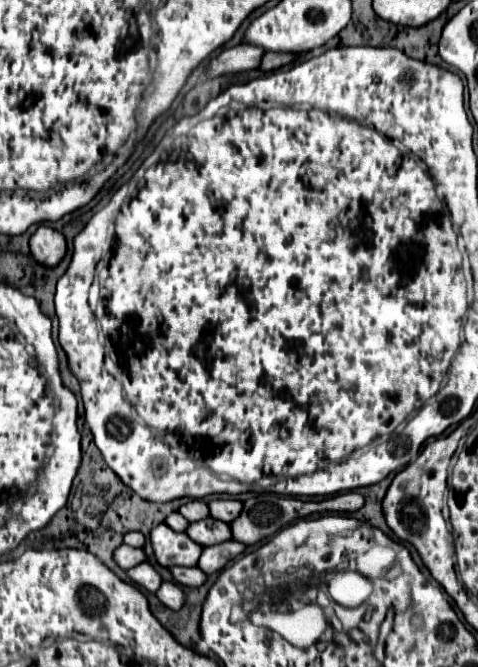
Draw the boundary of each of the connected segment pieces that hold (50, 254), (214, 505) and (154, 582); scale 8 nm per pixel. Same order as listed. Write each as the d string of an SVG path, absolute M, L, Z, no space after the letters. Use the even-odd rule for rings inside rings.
M40 225L30 237L30 253L44 267L56 267L66 255L66 239L60 231Z
M216 499L210 503L210 515L224 523L232 523L242 511L242 503L234 499Z
M140 563L134 569L128 569L128 575L134 579L134 583L138 583L142 589L146 591L158 591L158 587L162 585L162 577L158 575L158 571L150 565L150 563Z

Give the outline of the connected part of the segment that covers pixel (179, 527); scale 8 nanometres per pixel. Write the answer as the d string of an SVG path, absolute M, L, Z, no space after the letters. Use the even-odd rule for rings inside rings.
M170 513L170 515L168 515L168 519L166 519L166 525L168 525L168 527L172 527L174 531L180 531L180 533L182 533L182 531L186 531L186 529L188 529L188 525L190 525L190 523L188 523L182 515L178 515L178 513Z

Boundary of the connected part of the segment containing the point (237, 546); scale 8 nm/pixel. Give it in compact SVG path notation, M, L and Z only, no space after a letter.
M226 541L226 543L220 543L220 545L212 545L212 547L204 547L202 551L202 557L198 561L198 567L212 575L216 571L222 571L234 557L238 557L242 551L246 549L244 543L240 541Z

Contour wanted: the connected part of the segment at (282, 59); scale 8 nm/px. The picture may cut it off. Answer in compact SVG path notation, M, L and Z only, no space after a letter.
M270 51L262 57L260 69L262 71L272 71L272 69L280 69L286 63L292 63L300 57L302 53L292 53L292 51Z

